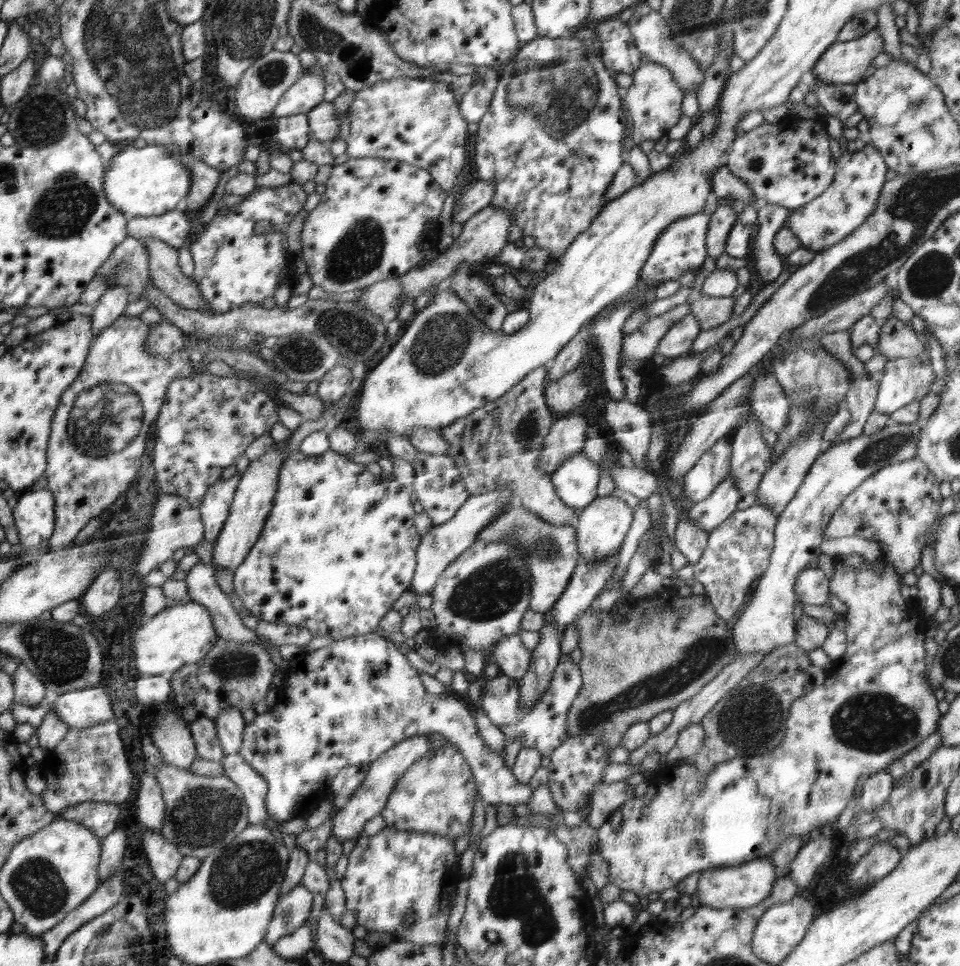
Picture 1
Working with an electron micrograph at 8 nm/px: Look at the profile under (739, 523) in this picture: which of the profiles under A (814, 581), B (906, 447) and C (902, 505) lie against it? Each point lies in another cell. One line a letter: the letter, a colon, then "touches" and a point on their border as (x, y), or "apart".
A: apart
B: touches (772, 549)
C: apart

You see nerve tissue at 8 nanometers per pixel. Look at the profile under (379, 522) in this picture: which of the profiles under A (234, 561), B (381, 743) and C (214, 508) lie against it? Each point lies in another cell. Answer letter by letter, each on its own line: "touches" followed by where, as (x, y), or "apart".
A: touches (268, 514)
B: touches (354, 636)
C: apart

